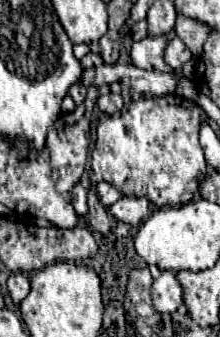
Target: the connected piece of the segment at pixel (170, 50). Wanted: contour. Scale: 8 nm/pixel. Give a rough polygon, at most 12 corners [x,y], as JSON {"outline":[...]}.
{"outline":[[177,36],[165,48],[165,62],[179,72],[191,60],[189,48]]}

